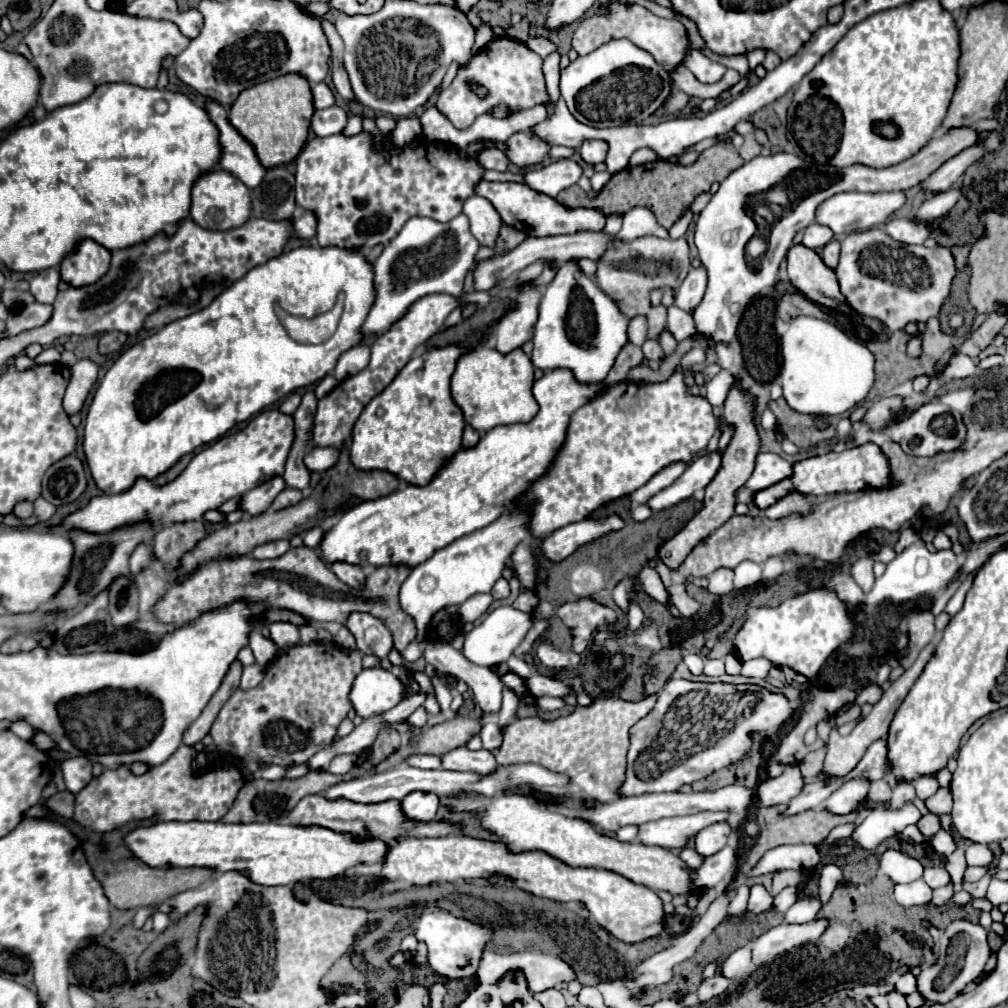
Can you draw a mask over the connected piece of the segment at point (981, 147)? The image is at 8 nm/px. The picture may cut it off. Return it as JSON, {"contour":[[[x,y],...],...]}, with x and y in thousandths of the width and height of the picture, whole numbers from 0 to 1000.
{"contour":[[[982,131],[980,139],[968,143],[968,145],[962,145],[958,147],[956,151],[948,153],[946,157],[938,159],[929,171],[925,171],[925,175],[921,175],[921,179],[917,181],[917,187],[923,190],[923,192],[933,192],[933,190],[938,190],[956,171],[958,167],[974,157],[978,151],[984,151],[984,149],[990,149],[994,143],[994,131]]]}

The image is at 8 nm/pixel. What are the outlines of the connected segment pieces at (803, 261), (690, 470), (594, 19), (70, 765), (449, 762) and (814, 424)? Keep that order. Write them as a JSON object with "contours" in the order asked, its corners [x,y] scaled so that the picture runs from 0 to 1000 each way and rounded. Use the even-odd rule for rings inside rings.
{"contours":[[[[786,244],[782,248],[782,274],[802,298],[847,313],[847,308],[833,290],[829,270],[817,262],[812,250],[798,244]]],[[[706,448],[706,450],[698,450],[690,456],[687,456],[681,464],[681,468],[663,484],[655,486],[653,490],[649,490],[641,502],[649,508],[653,506],[659,506],[659,504],[665,504],[665,502],[671,502],[673,498],[681,496],[681,494],[687,494],[687,490],[690,486],[698,486],[706,474],[710,472],[712,464],[714,464],[714,448]]],[[[619,2],[611,4],[611,8],[607,8],[607,12],[599,14],[599,16],[589,14],[589,16],[577,20],[573,30],[569,32],[567,48],[573,52],[573,56],[581,56],[581,54],[589,52],[591,48],[595,48],[595,44],[603,44],[603,40],[609,40],[609,38],[627,40],[627,44],[631,44],[633,48],[639,48],[655,65],[659,65],[663,69],[669,69],[673,63],[677,63],[677,60],[685,48],[681,28],[675,22],[655,18],[635,4],[619,4]]],[[[83,750],[67,752],[62,756],[62,768],[65,784],[77,788],[91,774],[91,758]]],[[[462,740],[450,742],[448,746],[442,746],[438,750],[438,764],[452,764],[452,766],[474,766],[474,768],[484,768],[492,762],[492,754],[488,746],[484,744],[474,744],[468,746]]],[[[778,395],[764,399],[764,407],[772,413],[772,429],[778,435],[786,437],[792,444],[802,444],[815,437],[823,437],[829,431],[829,421],[825,419],[825,415],[821,415],[819,419],[815,415],[808,417],[804,413],[792,411],[782,405]]]]}

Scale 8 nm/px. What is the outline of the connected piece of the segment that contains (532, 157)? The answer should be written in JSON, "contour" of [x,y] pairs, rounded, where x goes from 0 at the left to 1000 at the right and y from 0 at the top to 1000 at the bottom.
{"contour":[[[524,131],[510,133],[504,143],[506,143],[506,151],[504,151],[506,161],[512,165],[524,165],[524,163],[536,161],[544,153],[544,147],[546,147],[544,143],[526,137]]]}

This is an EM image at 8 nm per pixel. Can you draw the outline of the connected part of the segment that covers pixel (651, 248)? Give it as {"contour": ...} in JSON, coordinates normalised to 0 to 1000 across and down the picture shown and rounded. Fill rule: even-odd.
{"contour":[[[637,234],[631,238],[615,238],[599,248],[595,258],[591,258],[591,282],[617,306],[623,315],[641,313],[643,317],[643,337],[653,337],[653,313],[651,304],[645,300],[645,290],[649,286],[671,286],[675,278],[685,268],[685,250],[679,236],[657,238],[651,234]]]}

